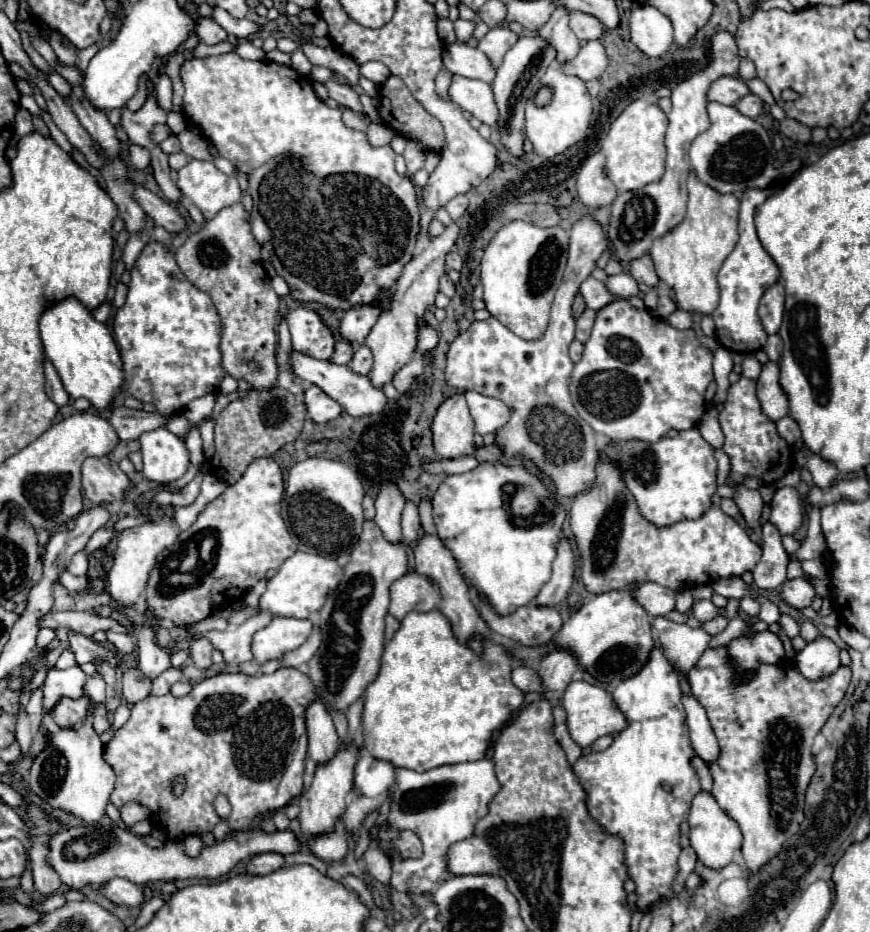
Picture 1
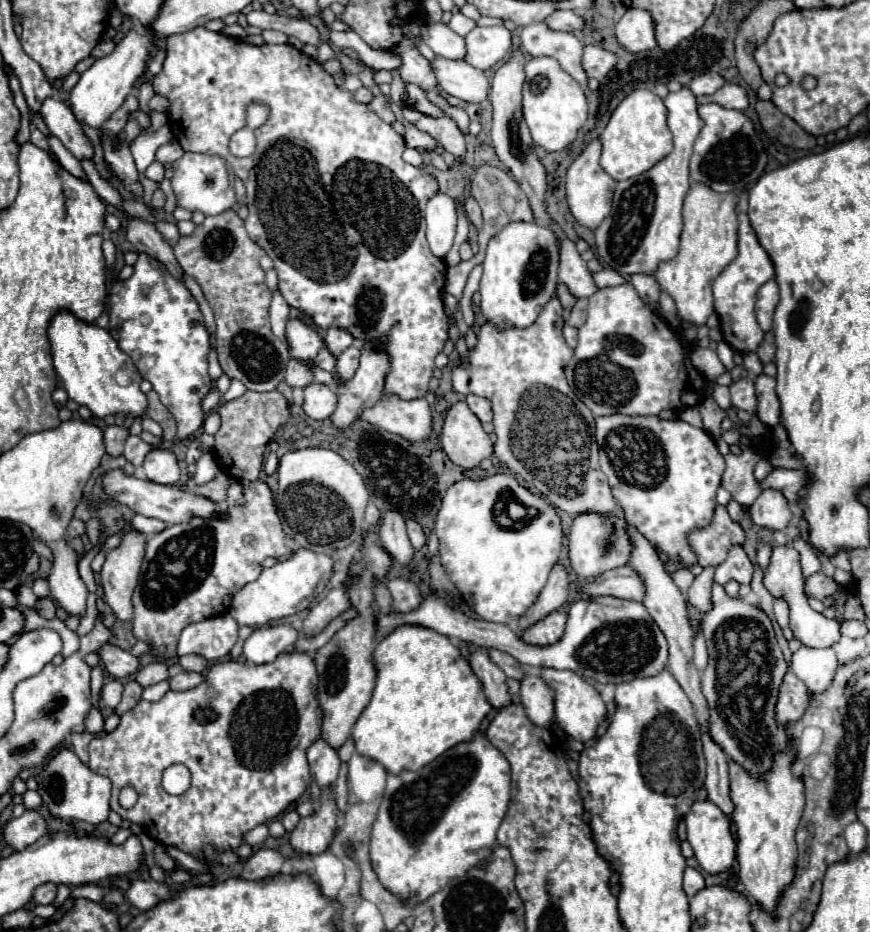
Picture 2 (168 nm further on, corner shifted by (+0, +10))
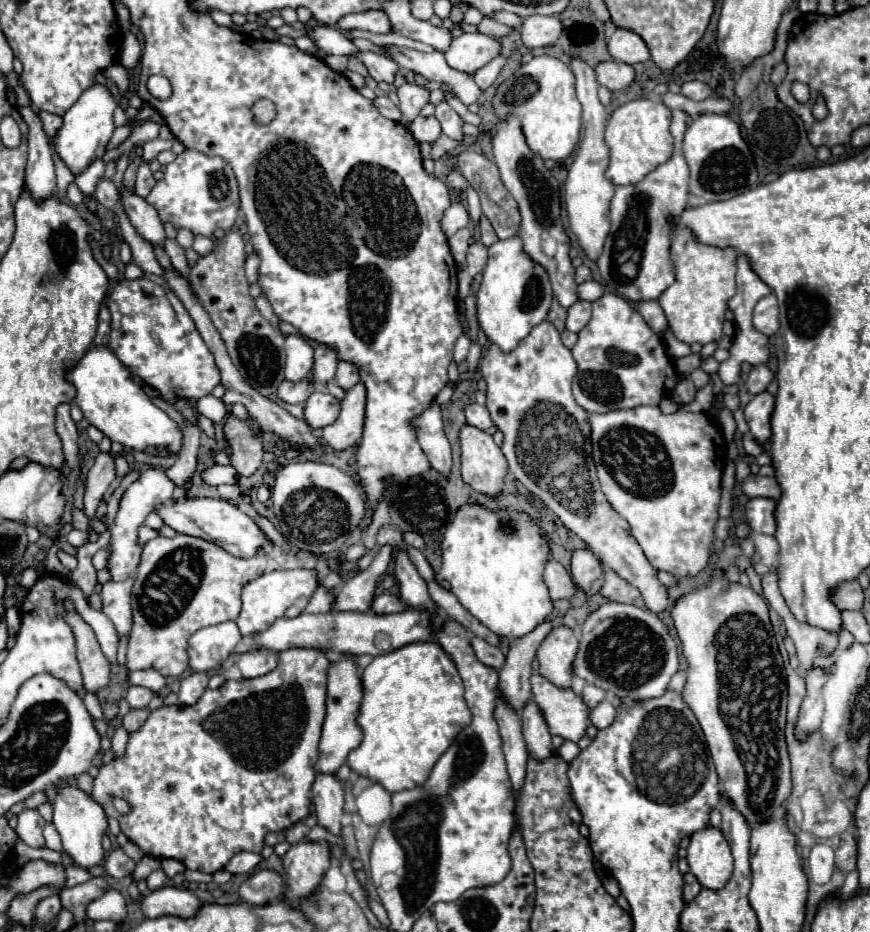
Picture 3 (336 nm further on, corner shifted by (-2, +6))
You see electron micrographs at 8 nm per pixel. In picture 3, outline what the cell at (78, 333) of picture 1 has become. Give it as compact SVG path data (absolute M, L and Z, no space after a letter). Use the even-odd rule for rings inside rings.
M92 346L68 372L66 380L76 388L76 404L84 418L102 430L112 442L120 442L126 450L146 450L148 446L168 446L170 452L178 452L182 444L182 432L176 422L158 406L150 402L142 386L132 380L132 374L108 346Z

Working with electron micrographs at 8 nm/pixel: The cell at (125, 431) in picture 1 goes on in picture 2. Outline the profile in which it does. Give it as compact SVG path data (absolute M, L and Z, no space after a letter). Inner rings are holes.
M108 426L104 430L104 446L108 456L120 456L124 450L124 442L128 438L128 430L122 426Z

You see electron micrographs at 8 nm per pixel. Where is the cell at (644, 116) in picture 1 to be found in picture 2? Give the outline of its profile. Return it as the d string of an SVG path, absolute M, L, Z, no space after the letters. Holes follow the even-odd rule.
M638 90L630 92L622 104L612 112L610 122L600 134L602 142L602 168L614 178L614 180L628 180L632 176L638 176L646 170L650 170L654 164L658 164L662 158L666 158L674 144L672 134L666 126L666 106L662 98L658 98L650 90Z

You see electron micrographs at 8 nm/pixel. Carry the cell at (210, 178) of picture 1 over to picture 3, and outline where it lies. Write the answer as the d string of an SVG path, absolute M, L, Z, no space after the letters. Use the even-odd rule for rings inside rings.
M184 150L172 164L166 166L164 178L154 186L154 190L146 198L160 214L162 222L170 222L174 228L188 228L192 234L202 236L214 236L216 230L230 230L238 216L238 182L234 178L234 172L228 162L224 162L220 156L206 156L198 150Z

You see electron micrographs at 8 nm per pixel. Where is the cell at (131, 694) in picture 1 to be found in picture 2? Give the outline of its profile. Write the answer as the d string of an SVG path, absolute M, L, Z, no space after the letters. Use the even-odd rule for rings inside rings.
M128 682L128 684L124 686L124 696L122 696L122 700L120 700L120 704L116 706L114 712L116 712L118 716L126 714L128 710L132 710L132 708L140 702L140 696L142 696L142 688L138 688L136 682Z

